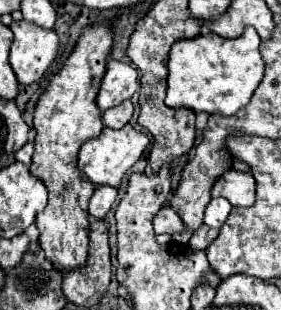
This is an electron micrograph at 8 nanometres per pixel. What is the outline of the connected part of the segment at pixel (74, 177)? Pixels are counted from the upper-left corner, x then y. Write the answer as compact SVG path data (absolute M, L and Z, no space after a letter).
M106 24L90 26L82 32L74 52L64 62L62 70L52 78L46 92L40 96L34 112L36 130L36 150L32 156L30 172L46 184L48 206L38 212L36 226L40 230L40 248L46 258L58 268L58 272L72 272L86 264L88 242L90 242L90 222L88 222L88 202L94 186L78 170L78 152L88 138L96 138L102 128L102 112L96 106L96 94L100 80L106 70L106 56L112 46L112 32Z

